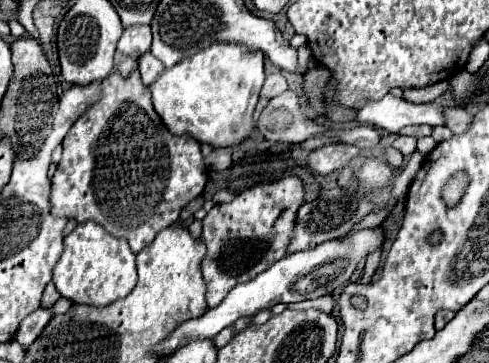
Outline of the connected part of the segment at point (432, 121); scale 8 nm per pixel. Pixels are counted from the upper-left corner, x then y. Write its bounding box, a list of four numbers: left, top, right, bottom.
[356,93,446,133]

